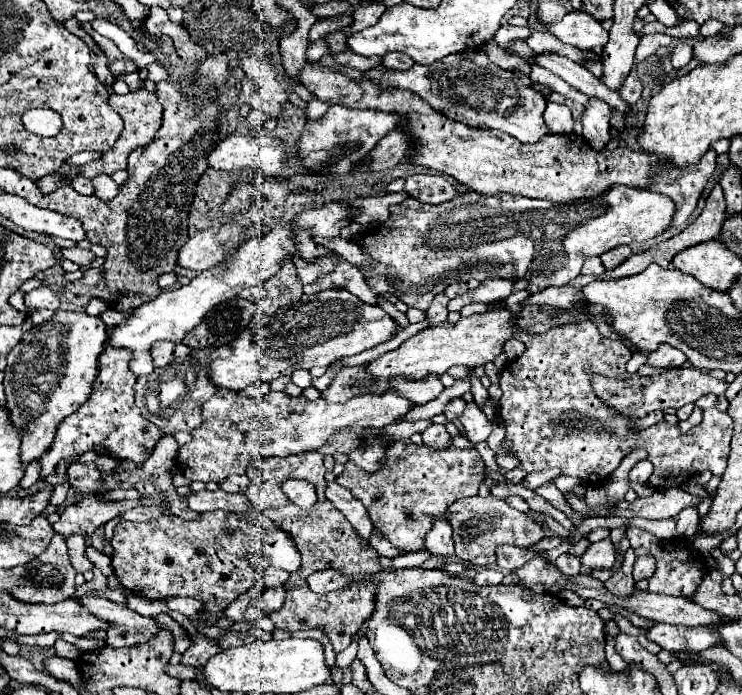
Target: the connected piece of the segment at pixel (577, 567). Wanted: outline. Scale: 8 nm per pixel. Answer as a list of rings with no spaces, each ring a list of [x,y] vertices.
[[[561,555],[557,561],[555,561],[555,565],[557,565],[557,569],[565,575],[565,577],[577,577],[579,573],[581,573],[581,561],[577,559],[577,557],[573,557],[573,555]]]

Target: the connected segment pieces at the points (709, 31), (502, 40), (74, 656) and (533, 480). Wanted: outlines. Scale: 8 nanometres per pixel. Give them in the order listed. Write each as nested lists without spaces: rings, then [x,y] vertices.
[[[709,19],[706,21],[700,28],[700,34],[704,38],[713,37],[713,35],[717,35],[719,33],[719,29],[723,27],[723,23],[721,21],[717,21],[717,19]]]
[[[501,25],[499,27],[499,31],[495,33],[495,41],[503,47],[503,49],[507,49],[509,47],[509,43],[511,41],[515,41],[515,39],[527,39],[529,37],[529,27],[525,25],[525,27],[513,27],[513,25]]]
[[[59,638],[53,647],[56,655],[59,657],[70,659],[74,662],[79,659],[80,650],[76,646],[64,641],[62,638]]]
[[[552,468],[542,472],[533,472],[524,478],[522,485],[534,491],[537,487],[550,482],[551,479],[560,475],[561,471],[559,468]]]

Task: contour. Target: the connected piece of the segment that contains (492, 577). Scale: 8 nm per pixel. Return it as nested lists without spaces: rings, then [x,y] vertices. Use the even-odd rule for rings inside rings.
[[[485,567],[485,569],[479,569],[475,579],[473,579],[477,585],[499,585],[503,581],[503,573],[493,569],[493,567]]]

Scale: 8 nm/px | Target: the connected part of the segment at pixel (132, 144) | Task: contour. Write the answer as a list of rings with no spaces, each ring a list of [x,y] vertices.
[[[139,89],[139,91],[127,93],[127,95],[117,95],[117,93],[113,93],[113,95],[109,97],[109,105],[121,115],[121,119],[123,119],[123,123],[125,123],[125,129],[123,129],[121,137],[115,141],[113,149],[109,149],[107,153],[103,153],[101,159],[91,161],[91,163],[87,163],[87,165],[81,167],[81,175],[83,175],[83,177],[89,177],[89,179],[93,179],[93,177],[99,175],[99,173],[113,175],[115,171],[125,169],[125,167],[127,167],[127,157],[129,157],[129,153],[135,151],[135,149],[139,149],[139,147],[145,147],[145,145],[155,137],[155,133],[157,133],[159,127],[161,127],[161,113],[163,113],[161,103],[159,103],[157,97],[151,95],[147,89]]]

